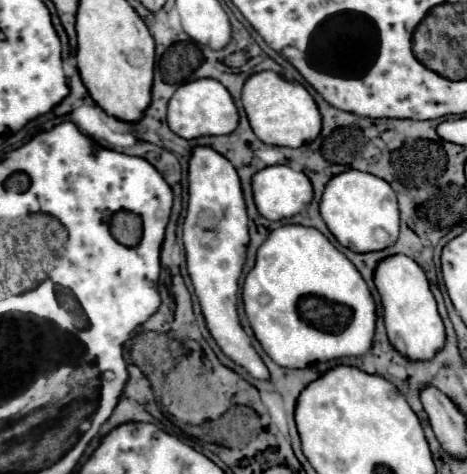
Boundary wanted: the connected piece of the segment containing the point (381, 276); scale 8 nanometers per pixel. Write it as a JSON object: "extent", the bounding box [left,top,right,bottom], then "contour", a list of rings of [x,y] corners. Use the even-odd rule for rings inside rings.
{"extent":[375,255,445,361],"contour":[[[393,255],[383,259],[375,269],[375,285],[383,303],[383,321],[391,345],[411,361],[431,361],[445,345],[445,325],[439,317],[435,297],[429,289],[429,281],[423,269],[405,255]]]}

